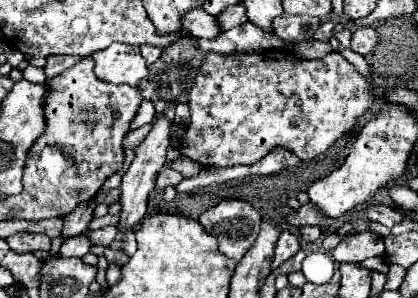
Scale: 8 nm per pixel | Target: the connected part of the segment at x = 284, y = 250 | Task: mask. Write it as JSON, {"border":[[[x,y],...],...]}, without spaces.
{"border":[[[283,231],[279,241],[275,243],[275,255],[273,255],[273,261],[271,261],[271,271],[275,271],[277,267],[281,267],[287,259],[291,259],[297,251],[299,251],[299,239],[295,233],[291,231]]]}

